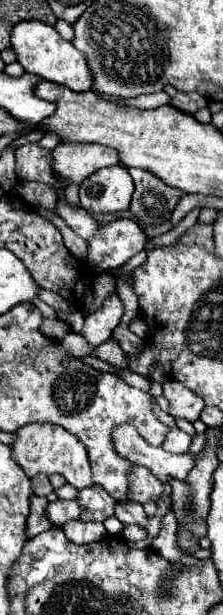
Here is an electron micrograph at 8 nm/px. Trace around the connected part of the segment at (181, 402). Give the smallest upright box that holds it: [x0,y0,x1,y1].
[163,381,205,423]

